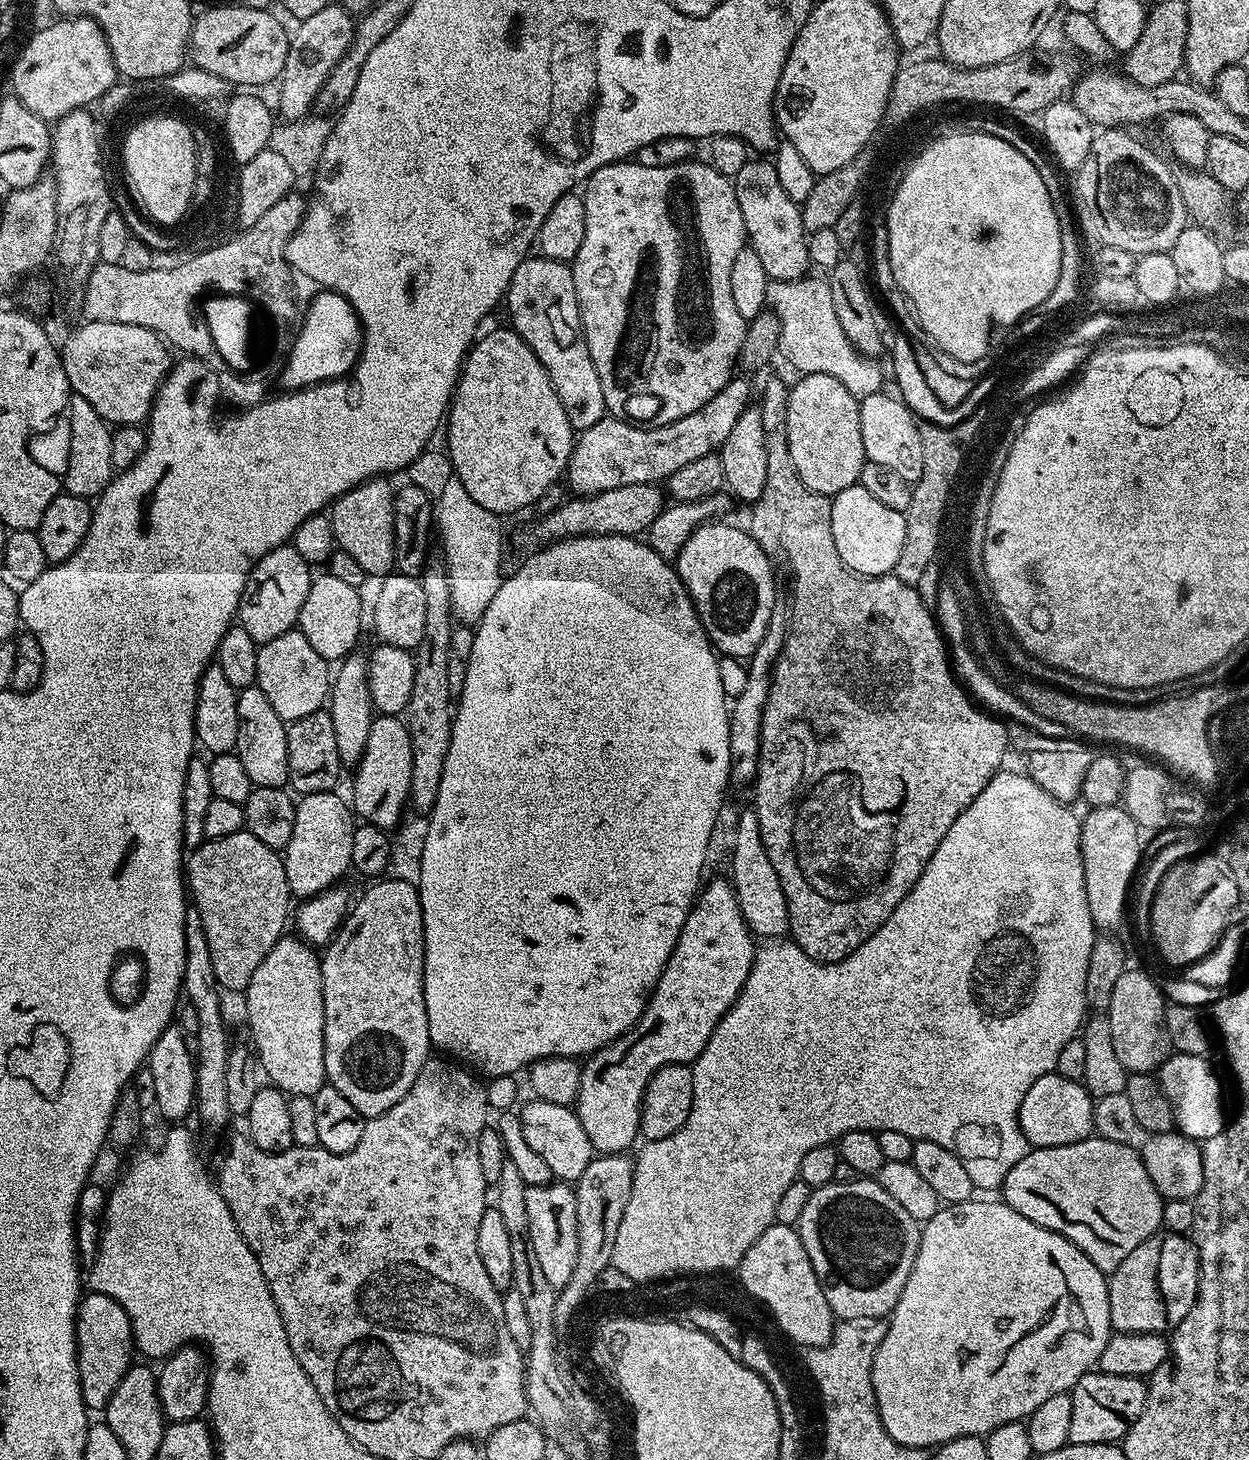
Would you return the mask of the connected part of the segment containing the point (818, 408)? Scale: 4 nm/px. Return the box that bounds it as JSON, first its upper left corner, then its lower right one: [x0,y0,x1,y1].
[786,373,864,498]

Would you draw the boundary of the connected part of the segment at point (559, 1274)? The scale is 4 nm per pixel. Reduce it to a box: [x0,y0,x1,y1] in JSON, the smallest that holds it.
[526,1182,578,1289]

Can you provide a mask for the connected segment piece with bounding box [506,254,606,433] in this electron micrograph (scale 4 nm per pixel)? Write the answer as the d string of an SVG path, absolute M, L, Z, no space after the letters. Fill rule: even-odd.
M539 254L529 255L514 270L506 293L506 305L512 331L516 332L534 350L538 362L546 370L562 410L577 433L585 432L594 422L606 415L606 398L602 394L602 382L590 358L590 350L584 341L584 327L580 321L580 307L571 267L563 260L551 260Z

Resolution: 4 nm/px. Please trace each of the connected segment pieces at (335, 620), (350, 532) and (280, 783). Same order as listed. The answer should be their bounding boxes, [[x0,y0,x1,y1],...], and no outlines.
[[298,574,360,662],[330,478,396,578],[235,686,288,788]]

